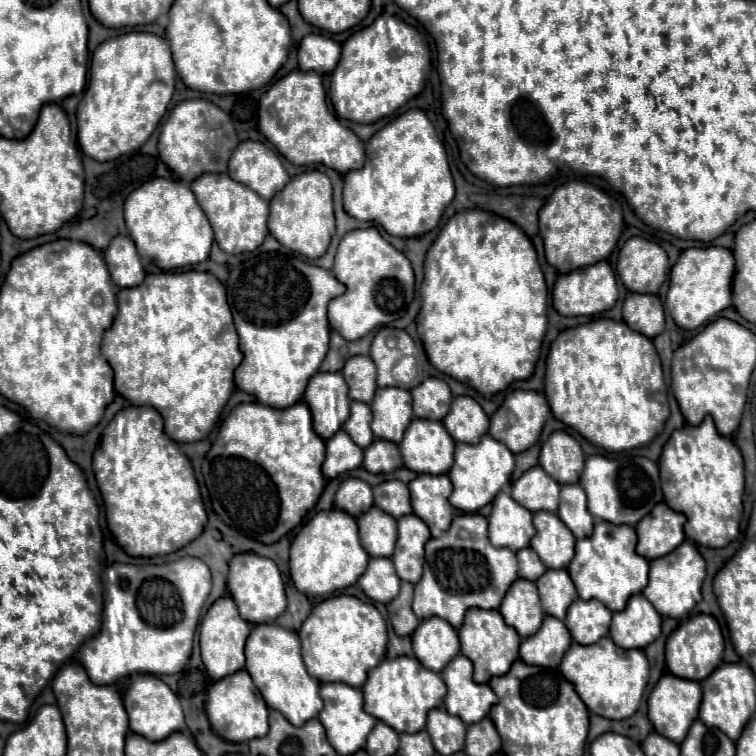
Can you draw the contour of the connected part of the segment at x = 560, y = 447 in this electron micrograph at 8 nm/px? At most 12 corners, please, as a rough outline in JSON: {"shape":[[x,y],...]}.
{"shape":[[556,431],[540,451],[540,467],[560,485],[578,483],[584,453]]}

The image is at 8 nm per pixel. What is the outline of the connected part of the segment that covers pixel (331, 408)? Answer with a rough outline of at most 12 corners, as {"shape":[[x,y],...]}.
{"shape":[[316,373],[304,393],[318,437],[350,417],[342,373]]}

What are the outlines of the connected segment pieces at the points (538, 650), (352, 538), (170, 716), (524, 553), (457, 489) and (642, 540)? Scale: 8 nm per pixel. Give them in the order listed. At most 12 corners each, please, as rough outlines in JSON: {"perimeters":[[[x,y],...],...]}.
{"perimeters":[[[546,617],[534,637],[520,643],[528,665],[556,669],[570,647],[570,633]],[[346,511],[316,513],[294,537],[296,589],[326,597],[366,571]],[[136,675],[124,695],[129,732],[148,741],[186,731],[177,694]],[[530,547],[520,549],[518,569],[522,579],[536,581],[546,571]],[[490,435],[456,443],[452,507],[474,513],[512,477],[514,453]],[[666,503],[636,525],[636,553],[652,561],[686,541]]]}

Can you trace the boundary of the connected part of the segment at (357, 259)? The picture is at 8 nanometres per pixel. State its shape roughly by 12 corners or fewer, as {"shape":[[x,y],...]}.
{"shape":[[376,227],[340,239],[328,321],[356,341],[400,319],[410,261]]}

